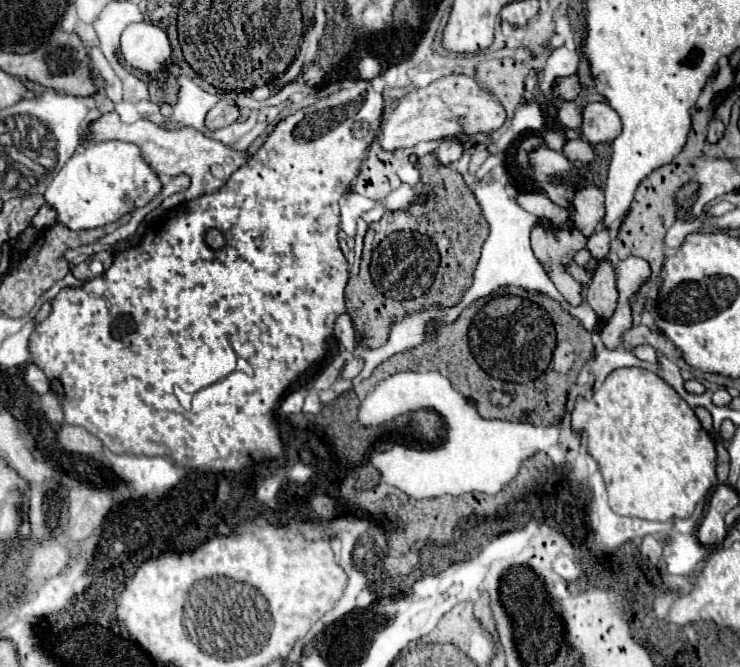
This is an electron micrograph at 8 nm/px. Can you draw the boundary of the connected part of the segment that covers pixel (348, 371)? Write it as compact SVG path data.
M351 358L345 366L343 366L343 370L341 370L341 378L345 378L345 380L353 380L361 370L363 370L363 358Z

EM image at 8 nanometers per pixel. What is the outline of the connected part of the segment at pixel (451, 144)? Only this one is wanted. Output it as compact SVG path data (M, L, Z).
M447 138L447 140L443 140L443 142L435 148L435 156L437 156L437 162L439 162L439 164L449 166L449 164L453 164L455 160L461 158L463 150L465 150L463 144L459 144L457 140Z

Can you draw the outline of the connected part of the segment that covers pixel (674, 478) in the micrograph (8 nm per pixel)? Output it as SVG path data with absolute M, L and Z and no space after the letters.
M643 368L613 370L591 398L577 398L571 414L575 432L587 436L587 450L601 468L603 482L609 492L609 506L621 516L643 520L673 522L693 514L695 504L713 488L715 476L715 444L699 424L693 408L679 398L657 374Z

